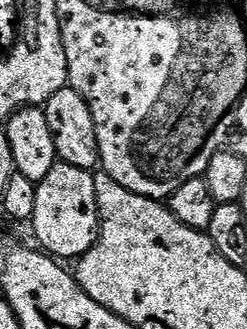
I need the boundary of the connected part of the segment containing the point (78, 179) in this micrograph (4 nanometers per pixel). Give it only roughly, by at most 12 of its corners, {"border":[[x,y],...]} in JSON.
{"border":[[58,162],[36,186],[30,227],[56,258],[100,230],[95,175]]}

